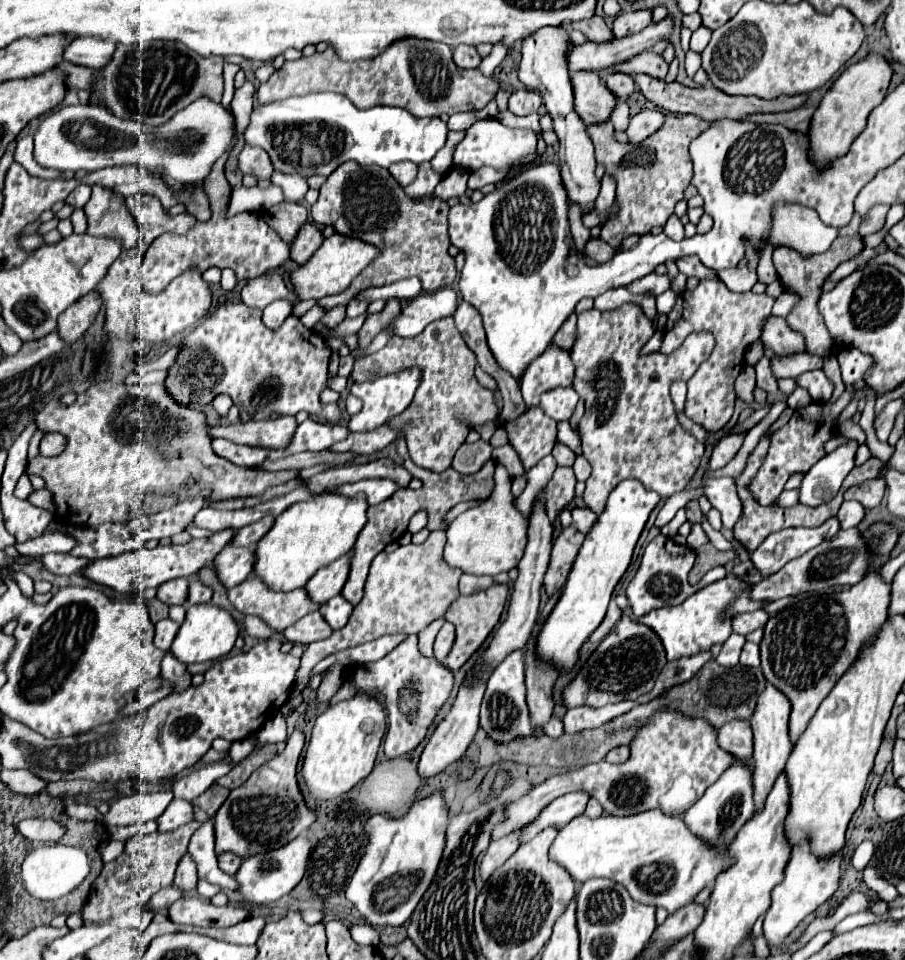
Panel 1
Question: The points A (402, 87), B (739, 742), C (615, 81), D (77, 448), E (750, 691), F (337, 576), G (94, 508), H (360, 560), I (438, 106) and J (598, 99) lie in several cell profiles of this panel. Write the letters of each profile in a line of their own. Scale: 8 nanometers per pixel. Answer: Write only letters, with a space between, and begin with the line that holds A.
A I
B
C
D G
E
F
H
J

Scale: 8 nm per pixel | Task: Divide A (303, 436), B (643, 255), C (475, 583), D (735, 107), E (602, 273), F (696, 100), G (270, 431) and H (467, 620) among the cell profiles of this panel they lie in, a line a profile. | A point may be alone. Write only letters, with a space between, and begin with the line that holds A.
A
B E
C
D F
G
H

